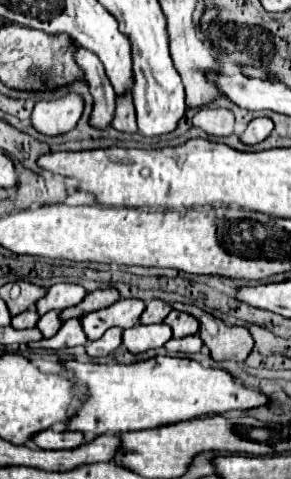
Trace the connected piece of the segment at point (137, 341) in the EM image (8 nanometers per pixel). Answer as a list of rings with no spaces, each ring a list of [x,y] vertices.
[[[165,323],[159,325],[135,325],[123,331],[123,345],[131,353],[145,353],[149,349],[163,347],[171,339],[171,329]]]

